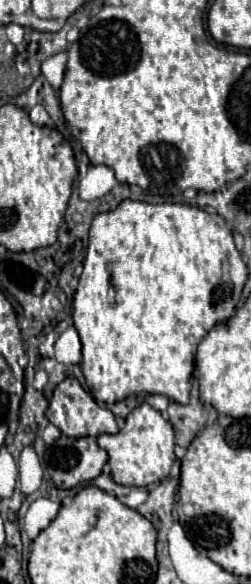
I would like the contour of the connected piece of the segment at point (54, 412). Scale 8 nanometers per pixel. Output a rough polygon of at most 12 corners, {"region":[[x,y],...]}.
{"region":[[65,378],[47,418],[65,436],[119,432],[75,378]]}

